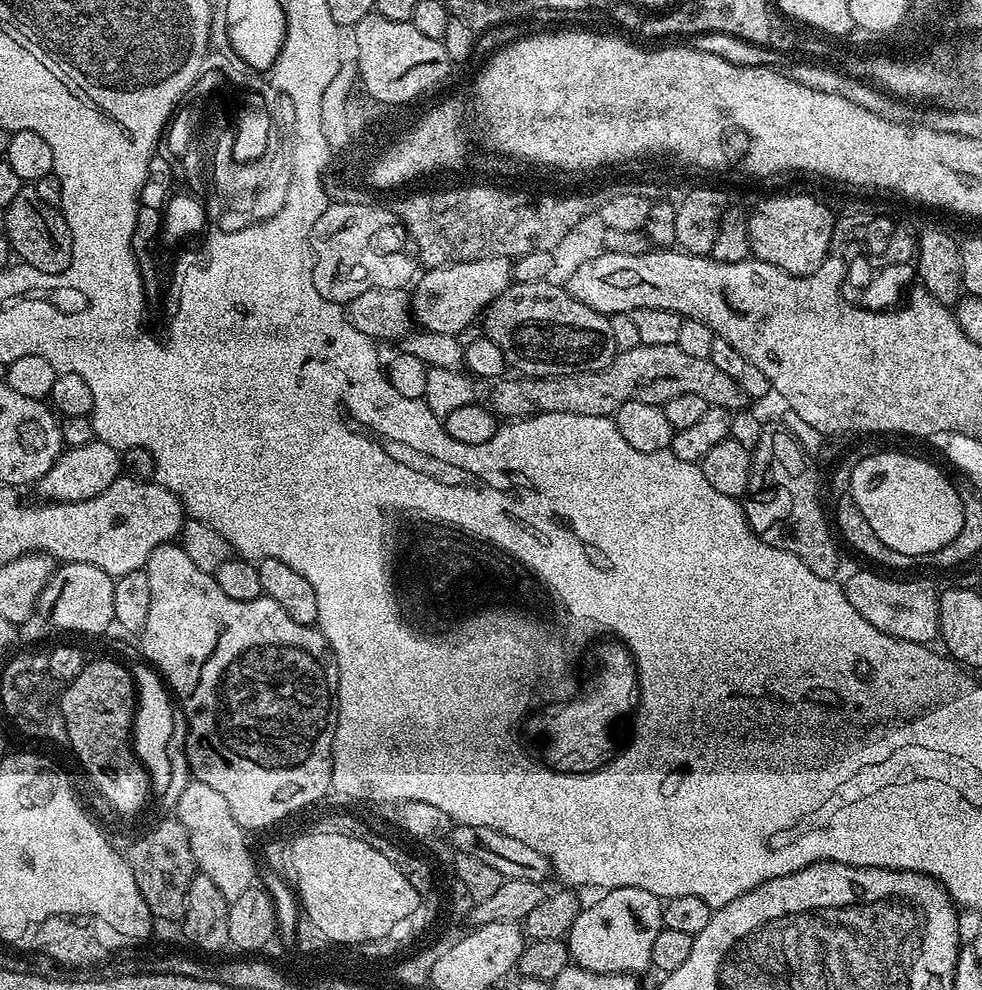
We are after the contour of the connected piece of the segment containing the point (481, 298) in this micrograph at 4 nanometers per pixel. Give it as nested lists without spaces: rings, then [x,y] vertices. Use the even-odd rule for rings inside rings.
[[[507,256],[478,258],[474,262],[447,264],[441,268],[429,268],[415,281],[410,299],[415,323],[423,331],[456,336],[463,328],[477,323],[478,317],[492,305],[498,294],[506,291],[514,283],[513,261]]]

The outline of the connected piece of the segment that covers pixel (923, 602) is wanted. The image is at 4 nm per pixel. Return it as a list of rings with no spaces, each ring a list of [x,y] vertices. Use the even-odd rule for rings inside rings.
[[[856,572],[842,587],[850,606],[886,634],[899,640],[931,645],[940,635],[940,598],[938,588],[928,580],[887,580],[876,572]]]

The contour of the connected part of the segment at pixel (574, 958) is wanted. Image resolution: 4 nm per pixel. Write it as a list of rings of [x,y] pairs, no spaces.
[[[634,886],[609,888],[601,900],[585,907],[566,937],[571,963],[591,972],[641,974],[652,968],[654,938],[664,927],[661,897]]]

